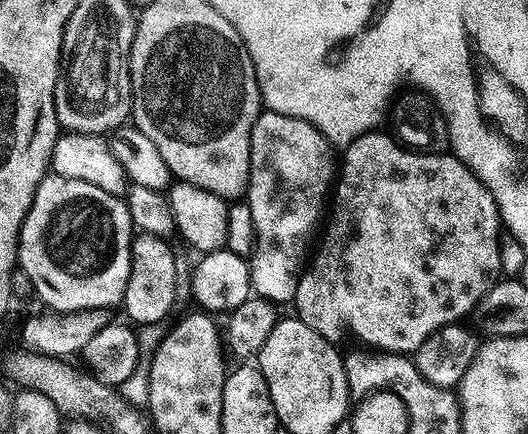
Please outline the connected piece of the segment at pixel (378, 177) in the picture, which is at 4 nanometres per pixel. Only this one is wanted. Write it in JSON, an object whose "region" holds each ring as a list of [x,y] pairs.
{"region":[[[383,130],[367,132],[364,136],[357,137],[353,143],[348,144],[343,156],[343,169],[337,172],[337,183],[333,188],[333,199],[329,204],[329,218],[322,229],[321,239],[310,257],[309,263],[303,269],[299,278],[296,294],[293,299],[294,311],[301,322],[321,334],[321,338],[332,342],[339,342],[346,332],[352,332],[363,345],[371,350],[378,350],[383,354],[414,354],[425,342],[425,338],[435,335],[447,324],[462,321],[462,316],[474,313],[480,302],[487,295],[494,284],[501,279],[501,221],[499,207],[489,194],[483,183],[465,167],[454,154],[440,154],[437,152],[416,152],[399,143],[394,135],[386,136]]]}

